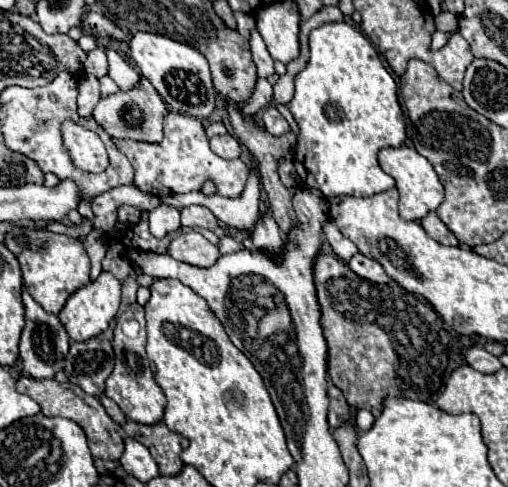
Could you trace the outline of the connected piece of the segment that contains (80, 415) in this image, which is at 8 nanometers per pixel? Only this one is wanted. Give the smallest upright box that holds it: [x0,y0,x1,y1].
[16,377,128,463]

